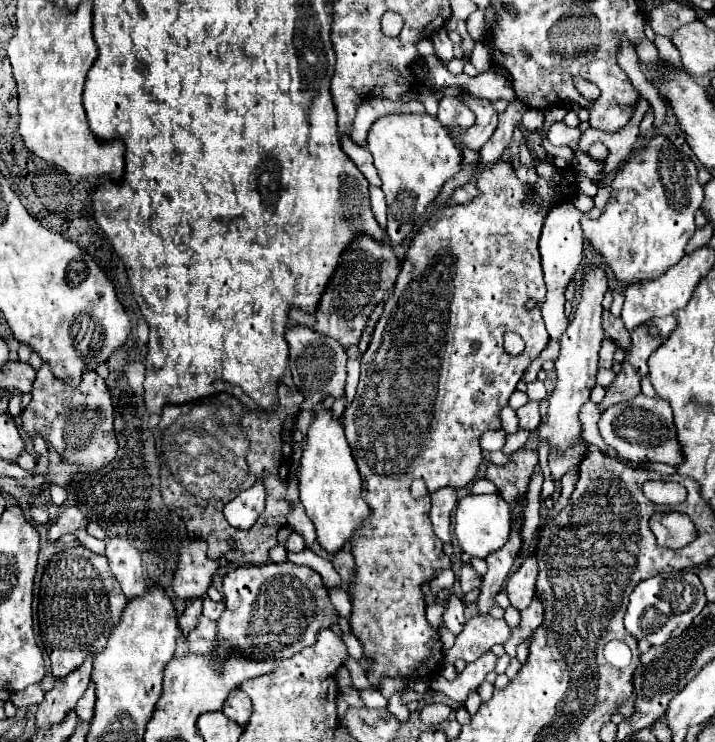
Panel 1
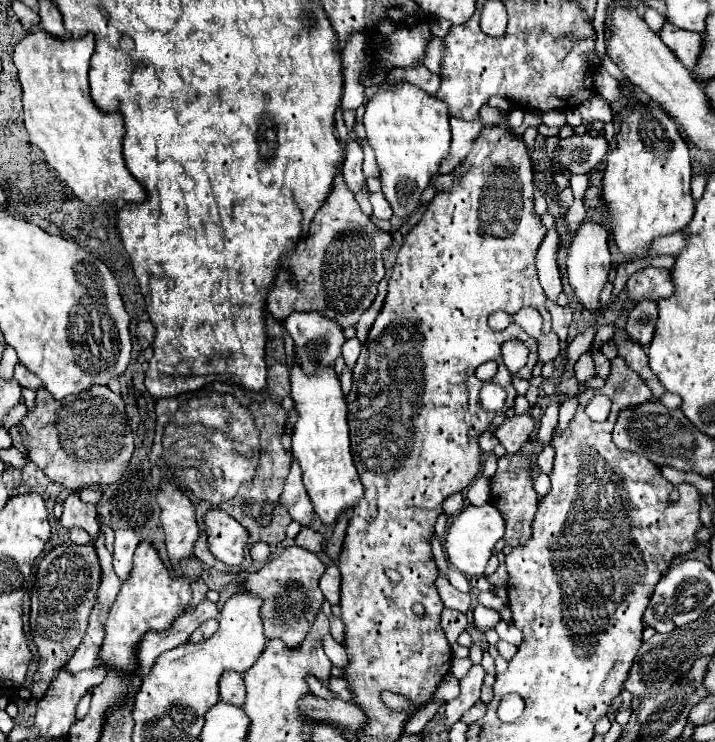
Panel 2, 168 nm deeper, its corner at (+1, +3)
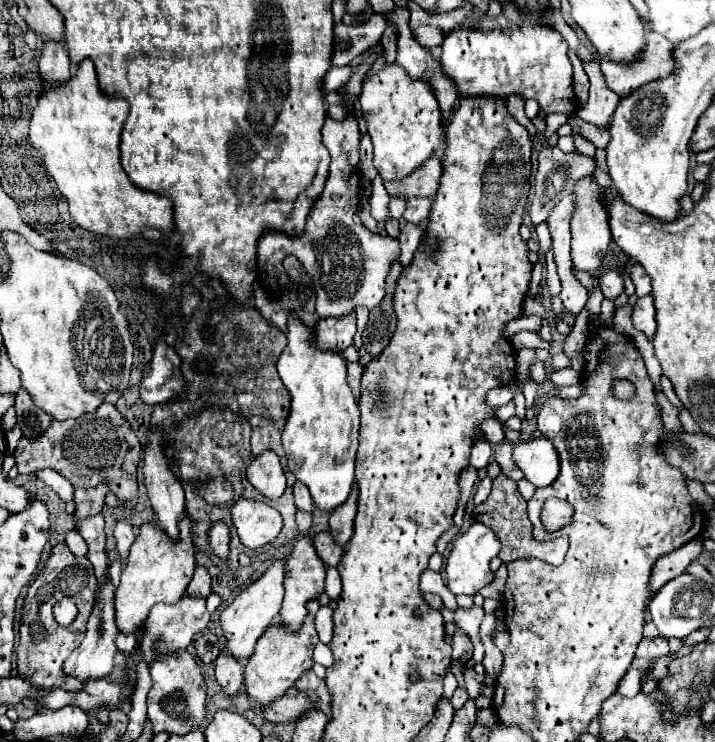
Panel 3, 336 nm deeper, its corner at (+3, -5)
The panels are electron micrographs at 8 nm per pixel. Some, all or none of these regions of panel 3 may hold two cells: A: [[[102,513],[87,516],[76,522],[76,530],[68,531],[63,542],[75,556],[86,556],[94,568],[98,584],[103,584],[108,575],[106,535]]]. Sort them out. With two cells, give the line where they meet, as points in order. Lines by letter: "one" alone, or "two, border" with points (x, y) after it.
A: two, border (75, 530), (86, 543), (86, 555)

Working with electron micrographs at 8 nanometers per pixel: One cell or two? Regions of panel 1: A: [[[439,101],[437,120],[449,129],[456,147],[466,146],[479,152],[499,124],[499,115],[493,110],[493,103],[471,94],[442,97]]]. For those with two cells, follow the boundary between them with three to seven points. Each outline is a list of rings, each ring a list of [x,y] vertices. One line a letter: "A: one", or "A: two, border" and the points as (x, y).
A: two, border (457, 96), (473, 113), (474, 123), (467, 127), (454, 124), (448, 128)

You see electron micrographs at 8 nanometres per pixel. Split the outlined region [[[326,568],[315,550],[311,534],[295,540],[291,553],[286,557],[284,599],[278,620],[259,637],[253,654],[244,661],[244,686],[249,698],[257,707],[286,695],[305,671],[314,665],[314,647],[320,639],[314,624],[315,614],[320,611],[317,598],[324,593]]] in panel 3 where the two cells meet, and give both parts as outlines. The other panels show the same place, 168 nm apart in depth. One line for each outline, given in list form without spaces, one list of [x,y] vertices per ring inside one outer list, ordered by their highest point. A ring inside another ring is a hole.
[[[304,534],[295,540],[291,553],[286,557],[286,575],[284,577],[284,599],[279,610],[278,622],[296,630],[301,628],[303,618],[307,615],[306,604],[310,599],[318,598],[324,593],[326,568],[323,560],[315,550],[311,534]]]
[[[310,599],[306,608],[307,615],[303,618],[301,628],[292,630],[276,621],[263,632],[253,654],[244,661],[244,686],[248,697],[254,700],[257,707],[265,706],[276,697],[286,695],[285,692],[294,687],[297,679],[314,665],[314,647],[320,643],[314,624],[315,614],[320,611],[319,600]]]

